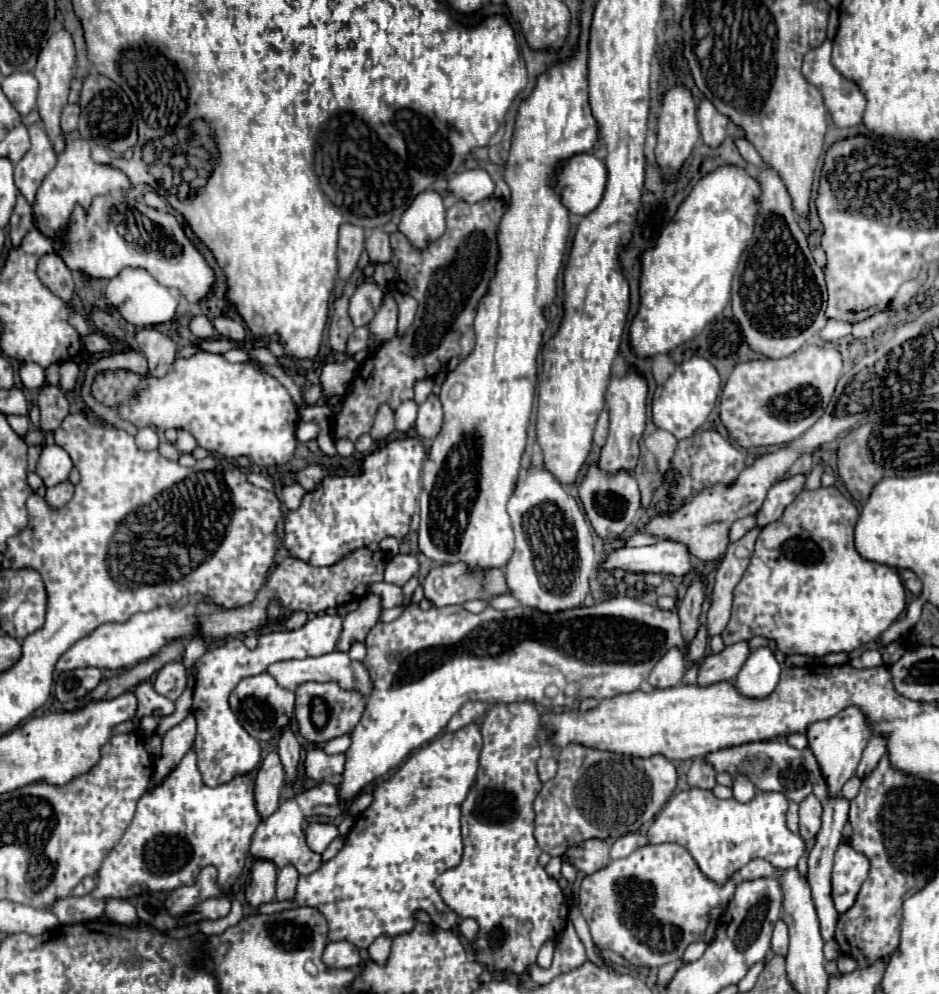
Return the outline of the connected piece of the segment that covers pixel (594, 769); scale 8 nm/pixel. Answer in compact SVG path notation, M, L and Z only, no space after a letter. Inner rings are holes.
M570 743L560 749L556 777L544 783L534 801L534 837L540 849L552 857L562 857L566 849L586 839L616 841L626 833L640 831L668 801L676 781L674 765L662 755L642 759Z

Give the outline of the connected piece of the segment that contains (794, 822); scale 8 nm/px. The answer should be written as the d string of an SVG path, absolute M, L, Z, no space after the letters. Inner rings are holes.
M790 803L788 813L786 813L786 827L792 833L798 833L798 803Z

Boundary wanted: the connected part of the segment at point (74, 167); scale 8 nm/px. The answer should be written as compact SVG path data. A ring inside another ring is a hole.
M86 139L68 141L66 149L58 155L56 167L44 177L42 185L36 191L36 201L34 201L32 209L34 209L34 219L38 223L38 229L42 233L46 233L46 229L48 229L50 237L60 237L62 229L68 225L70 213L76 203L86 207L86 205L90 205L92 197L96 197L96 195L104 195L104 193L128 189L128 187L130 187L130 181L122 171L118 171L110 165L98 165L92 161L90 143Z

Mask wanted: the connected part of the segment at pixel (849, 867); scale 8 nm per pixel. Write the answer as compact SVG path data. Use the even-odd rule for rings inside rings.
M840 843L834 855L832 871L832 897L838 913L844 913L854 903L854 897L866 879L868 859L854 851L848 843Z

